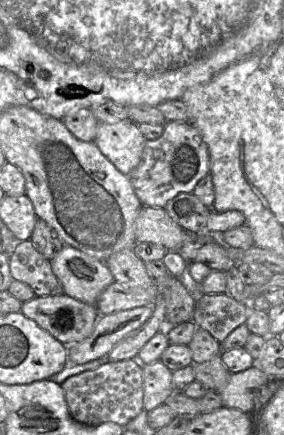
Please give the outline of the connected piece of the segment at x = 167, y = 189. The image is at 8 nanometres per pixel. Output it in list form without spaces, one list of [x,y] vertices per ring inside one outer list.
[[[166,121],[159,138],[146,140],[140,162],[127,176],[142,206],[164,208],[179,193],[192,192],[198,181],[209,172],[208,148],[197,128],[189,121]]]

